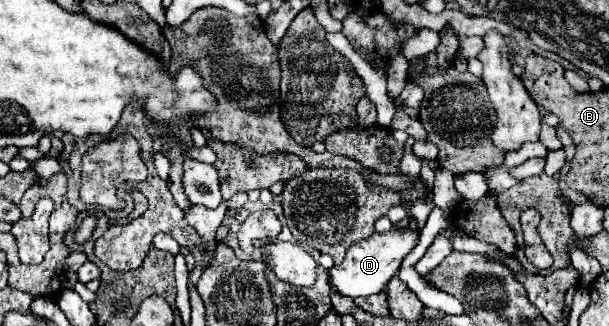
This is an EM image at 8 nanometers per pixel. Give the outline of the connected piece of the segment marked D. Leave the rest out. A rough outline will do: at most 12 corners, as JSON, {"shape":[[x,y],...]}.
{"shape":[[418,231],[372,233],[328,269],[344,297],[384,291]]}

